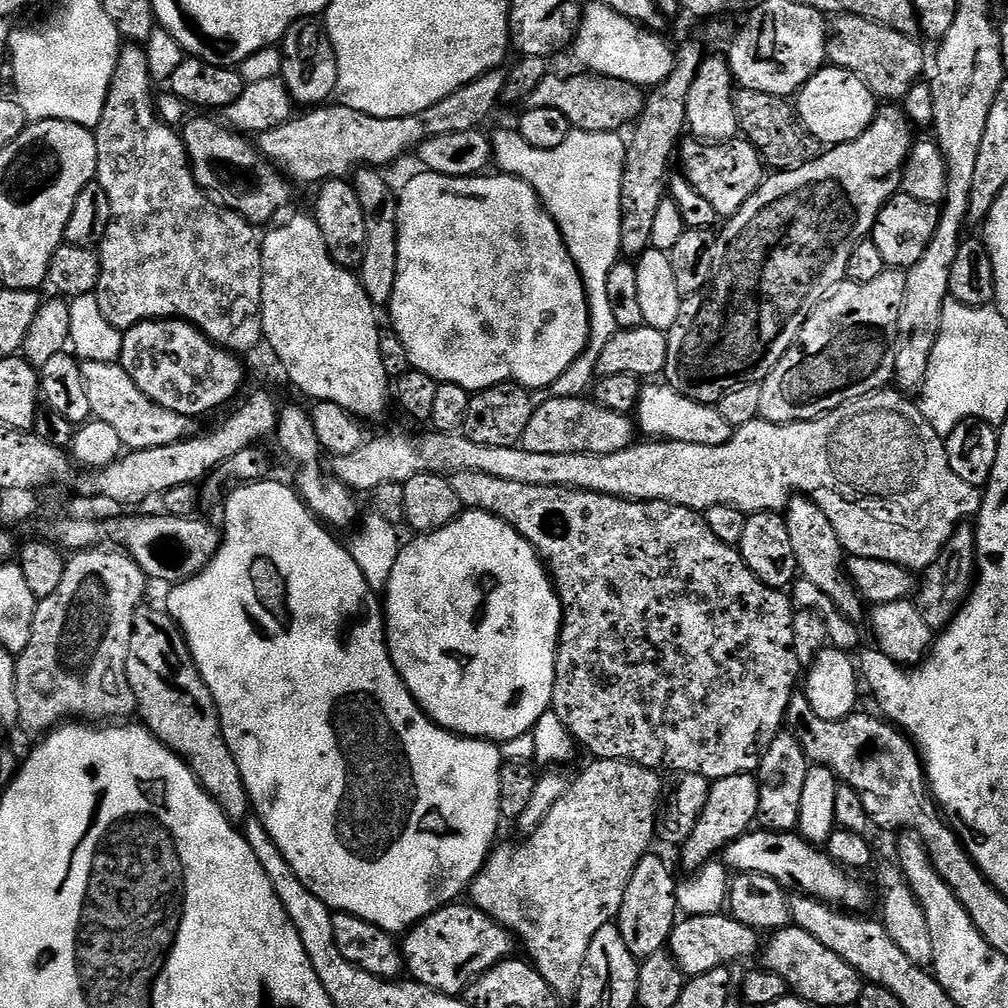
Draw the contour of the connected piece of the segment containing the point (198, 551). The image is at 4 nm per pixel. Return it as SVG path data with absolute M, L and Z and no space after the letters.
M128 516L116 524L116 540L123 551L148 577L149 581L161 580L167 586L175 586L196 576L216 556L220 548L222 532L219 527L207 524L191 516Z

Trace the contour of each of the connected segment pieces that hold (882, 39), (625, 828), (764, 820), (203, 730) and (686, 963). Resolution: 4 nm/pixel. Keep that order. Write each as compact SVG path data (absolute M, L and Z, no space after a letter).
M847 14L837 17L833 34L829 37L829 61L837 68L849 69L866 81L871 90L884 102L900 102L921 81L928 61L923 48L915 37L900 34L890 27L868 21L860 16Z
M593 759L592 765L581 774L577 780L573 779L569 783L566 794L562 794L562 798L558 798L545 818L537 828L532 829L523 837L517 848L511 848L510 845L501 843L499 846L493 847L489 857L484 861L483 868L480 873L475 876L470 885L470 900L476 907L481 908L486 915L494 922L502 925L502 927L511 932L513 937L525 948L527 959L533 968L538 970L538 974L542 974L542 978L546 978L546 982L550 985L556 995L561 998L575 997L576 987L580 981L582 974L582 966L586 958L586 950L590 946L590 938L594 938L594 934L598 934L598 930L602 930L602 926L613 923L619 917L620 907L622 906L622 898L626 894L626 886L630 882L630 878L634 874L634 870L638 866L641 858L649 855L651 844L654 844L656 837L656 816L658 811L658 797L662 792L662 776L659 771L651 768L643 768L637 764L631 764L625 760L598 760Z
M782 730L774 738L774 742L770 742L768 751L760 758L758 769L760 793L756 818L763 831L796 832L799 829L798 810L802 806L802 785L806 783L809 767L808 756L791 732Z
M141 606L137 608L132 622L130 646L126 650L126 678L130 682L130 690L136 699L136 712L139 723L143 724L154 738L158 738L175 756L180 756L186 766L194 774L194 778L204 787L206 794L216 800L216 804L229 820L243 822L249 819L250 805L248 791L242 782L242 774L238 770L236 759L226 746L224 735L220 729L220 715L216 712L216 703L192 661L192 652L184 641L184 633L176 625L167 611Z
M728 914L715 916L684 916L672 928L667 947L677 964L684 969L685 977L706 974L715 968L728 968L735 960L748 960L757 955L762 944L761 933L747 928L742 922L732 919Z

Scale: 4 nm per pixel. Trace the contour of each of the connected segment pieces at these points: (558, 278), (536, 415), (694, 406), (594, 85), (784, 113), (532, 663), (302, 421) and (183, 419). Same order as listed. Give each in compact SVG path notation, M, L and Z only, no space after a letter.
M420 170L417 176L412 176L405 182L404 189L399 189L396 205L397 278L393 296L386 305L387 311L392 311L390 328L396 333L402 346L406 346L409 365L430 374L430 378L441 384L457 384L469 394L509 381L522 384L529 390L547 388L576 361L588 345L588 296L584 293L580 271L576 269L576 263L570 258L568 247L564 244L560 227L540 203L540 198L532 187L511 174L488 175L454 178Z
M571 396L554 398L545 404L535 405L530 422L526 422L526 434L522 446L534 450L534 454L566 454L567 452L593 452L614 454L628 448L634 442L634 424L628 416L606 410L591 398Z
M659 382L641 387L640 400L636 403L634 413L635 423L645 432L645 437L662 440L677 440L678 442L694 442L706 446L725 444L732 437L733 429L730 422L722 419L719 407L699 404L686 398L680 392L675 392L667 383Z
M555 74L544 76L528 95L527 107L550 106L550 110L559 110L566 114L573 129L582 132L620 132L640 117L646 96L637 85L624 80L610 80L607 76L580 75L584 76L568 76L565 80Z
M740 88L735 97L736 117L743 139L748 140L759 150L760 157L769 169L797 168L820 155L822 151L820 141L805 130L803 122L796 115L795 107L785 97L762 94L745 88Z
M461 511L454 522L442 526L442 530L425 532L417 535L401 547L398 562L394 562L394 570L386 595L382 600L384 614L384 630L388 641L388 653L402 678L402 682L415 698L416 705L425 712L434 723L447 732L458 736L469 736L471 740L491 740L503 742L510 738L518 738L518 734L532 732L542 714L549 711L556 673L556 648L560 644L560 624L564 620L564 606L560 595L556 593L556 585L548 574L540 555L506 522L502 522L489 512Z
M285 403L280 409L280 417L276 423L275 440L277 446L280 447L281 454L290 463L296 464L294 487L309 512L329 529L337 530L336 528L348 527L351 529L362 516L362 511L360 512L359 506L356 505L357 493L345 486L335 476L329 474L325 465L324 468L320 465L322 449L318 442L318 434L314 434L314 422L309 409L307 407L305 409L299 408L296 404L287 405Z
M85 360L80 365L80 374L82 386L85 387L86 399L90 402L92 416L106 422L114 430L114 434L118 436L125 449L170 446L177 444L179 440L189 439L193 431L191 430L193 421L189 417L156 405L134 384L130 374L119 362L107 364Z

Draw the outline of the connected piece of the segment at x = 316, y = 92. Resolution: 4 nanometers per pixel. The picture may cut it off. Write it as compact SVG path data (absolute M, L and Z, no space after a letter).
M315 19L296 20L288 27L282 41L280 76L297 105L320 106L333 99L338 82L336 51L325 25Z

